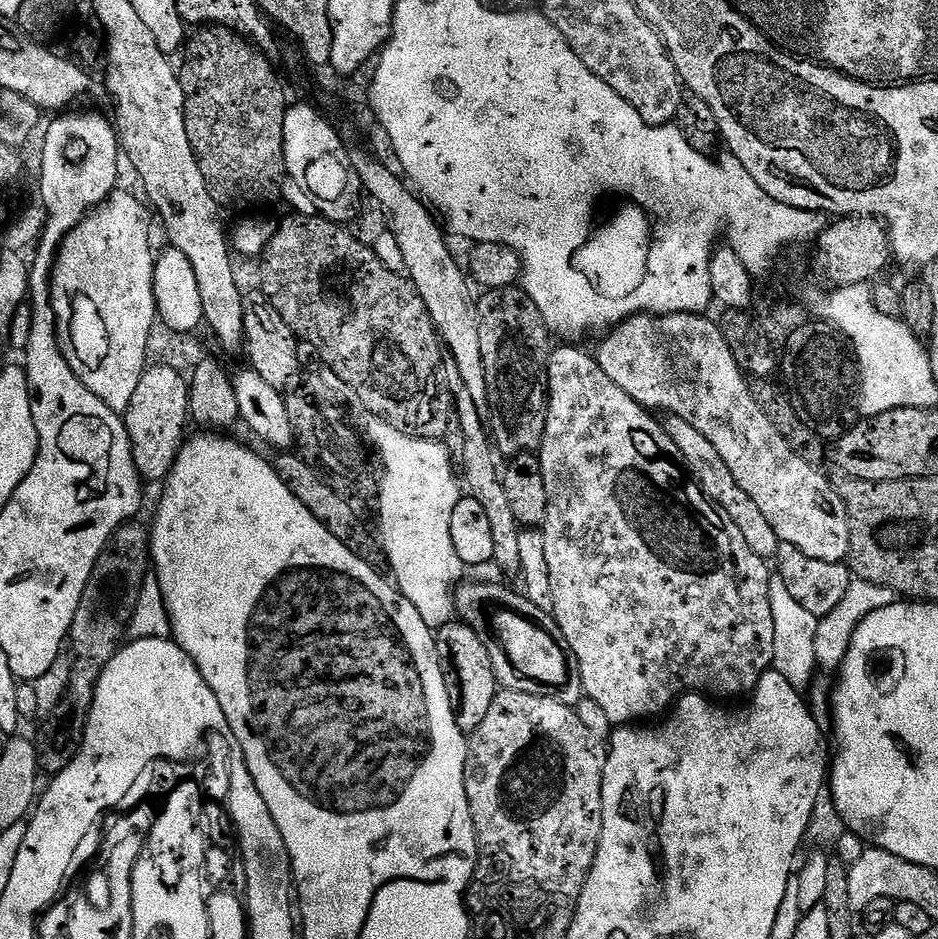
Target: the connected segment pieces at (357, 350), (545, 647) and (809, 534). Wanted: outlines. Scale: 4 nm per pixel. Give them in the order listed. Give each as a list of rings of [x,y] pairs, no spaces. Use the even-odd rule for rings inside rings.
[[[288,214],[284,221],[279,221],[276,233],[270,238],[264,255],[259,261],[259,264],[261,263],[261,285],[259,284],[259,287],[262,289],[268,303],[274,306],[274,310],[278,310],[278,314],[282,314],[286,326],[290,326],[292,333],[300,340],[318,346],[318,354],[322,354],[324,359],[323,367],[325,369],[329,368],[333,372],[331,375],[337,381],[340,379],[342,383],[349,384],[356,391],[357,398],[364,403],[362,405],[363,411],[374,413],[375,416],[382,418],[390,426],[394,426],[394,430],[402,430],[402,434],[407,436],[416,436],[419,440],[440,440],[446,434],[447,423],[454,415],[454,401],[452,393],[442,383],[442,355],[440,356],[442,341],[436,332],[430,314],[426,310],[426,302],[422,302],[415,284],[408,279],[407,275],[391,272],[378,258],[375,247],[368,245],[367,248],[358,237],[351,236],[346,229],[348,228],[341,226],[339,223],[333,223],[320,214],[315,216]]]
[[[461,583],[454,593],[459,619],[463,623],[469,624],[483,638],[486,650],[490,654],[490,662],[494,666],[497,681],[507,691],[538,694],[573,706],[585,699],[578,658],[574,654],[574,650],[570,650],[570,642],[566,642],[566,634],[562,634],[562,630],[551,612],[540,610],[538,606],[528,600],[523,591],[515,592],[514,589],[507,588],[504,584],[468,583]]]
[[[679,312],[665,316],[651,314],[632,316],[629,320],[623,320],[621,324],[616,325],[603,337],[605,340],[601,342],[600,349],[595,349],[595,358],[602,366],[602,370],[606,370],[606,378],[610,378],[610,382],[614,382],[614,386],[622,386],[622,390],[626,390],[626,394],[630,394],[630,398],[634,398],[634,402],[638,402],[643,408],[649,410],[661,408],[668,416],[677,416],[690,422],[690,426],[694,426],[694,430],[698,430],[698,434],[703,434],[713,444],[714,450],[718,450],[718,454],[722,454],[722,462],[726,462],[726,466],[730,466],[730,474],[734,474],[734,482],[738,482],[738,486],[742,486],[742,490],[746,490],[746,494],[750,494],[750,498],[754,498],[758,510],[762,510],[762,515],[766,517],[766,522],[770,522],[770,526],[774,526],[774,534],[778,534],[781,544],[794,546],[798,550],[802,550],[802,554],[810,554],[810,558],[818,558],[818,562],[838,564],[847,561],[850,550],[850,522],[843,498],[840,497],[834,484],[832,488],[831,482],[810,461],[804,460],[808,458],[795,452],[788,445],[788,439],[781,432],[776,431],[776,424],[772,421],[772,417],[764,413],[762,406],[758,406],[756,396],[752,393],[749,377],[735,361],[734,354],[731,353],[730,346],[726,344],[726,338],[723,337],[719,323],[713,318],[711,320],[710,317],[711,315],[698,312]]]

